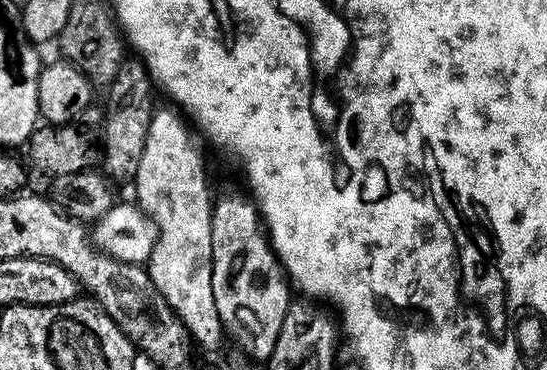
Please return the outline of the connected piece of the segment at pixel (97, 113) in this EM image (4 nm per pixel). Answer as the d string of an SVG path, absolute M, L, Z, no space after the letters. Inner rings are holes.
M97 104L89 105L72 124L39 126L29 137L27 151L26 189L32 195L46 195L54 179L69 173L77 173L96 165L100 159L100 149L95 146L99 140L104 119L104 109Z

